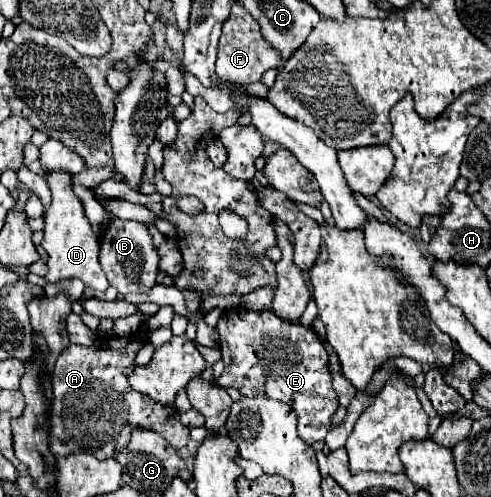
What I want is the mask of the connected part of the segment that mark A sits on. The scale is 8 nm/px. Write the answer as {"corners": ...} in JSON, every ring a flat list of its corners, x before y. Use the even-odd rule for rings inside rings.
{"corners":[[146,334,134,338,104,338,92,346,70,344,60,354,54,368,52,388,52,430,50,452,54,458,76,452,86,452,98,460,114,458,128,446,132,426,148,428,160,434,172,448,182,448,190,440,190,430,182,426,178,410,162,408,152,398,134,392,128,384,128,374,134,368,134,356,144,344],[136,410,136,418,132,416]]}

